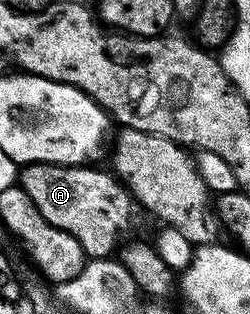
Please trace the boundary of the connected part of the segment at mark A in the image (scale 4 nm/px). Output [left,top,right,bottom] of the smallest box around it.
[19,162,135,260]

